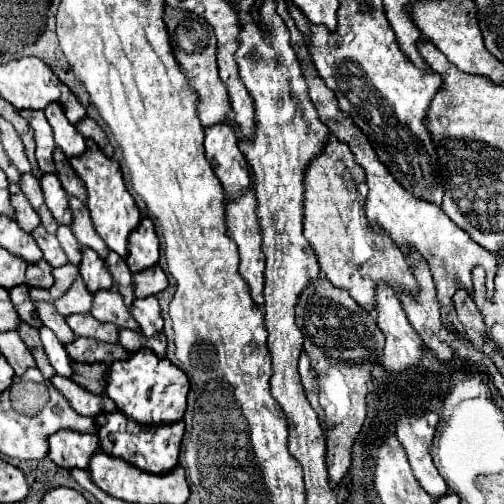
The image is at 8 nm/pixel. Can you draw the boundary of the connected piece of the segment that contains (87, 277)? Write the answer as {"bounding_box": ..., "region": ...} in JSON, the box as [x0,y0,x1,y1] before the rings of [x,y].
{"bounding_box":[79,249,113,293],"region":[[[83,249],[83,261],[79,265],[79,273],[91,293],[113,287],[113,279],[105,267],[105,261],[89,249]]]}

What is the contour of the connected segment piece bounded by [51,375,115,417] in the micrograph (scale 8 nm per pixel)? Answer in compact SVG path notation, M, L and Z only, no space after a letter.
M53 375L51 383L55 385L55 389L59 389L63 393L63 397L71 403L71 407L81 415L95 417L99 413L115 411L115 403L107 395L93 395L91 391L85 391L83 387L79 387L77 383L73 383L67 377Z

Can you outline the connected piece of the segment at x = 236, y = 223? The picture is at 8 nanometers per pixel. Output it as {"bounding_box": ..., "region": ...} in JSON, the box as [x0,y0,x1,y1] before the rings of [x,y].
{"bounding_box":[225,189,265,309],"region":[[[251,189],[235,201],[231,201],[227,207],[225,207],[225,223],[227,223],[227,235],[231,241],[235,241],[237,245],[237,251],[239,251],[239,257],[241,257],[241,263],[239,263],[239,273],[241,277],[247,281],[249,289],[251,289],[251,299],[253,303],[263,309],[263,271],[265,271],[265,255],[261,251],[261,227],[259,227],[259,221],[257,221],[257,215],[255,215],[255,199],[253,199],[253,193]]]}

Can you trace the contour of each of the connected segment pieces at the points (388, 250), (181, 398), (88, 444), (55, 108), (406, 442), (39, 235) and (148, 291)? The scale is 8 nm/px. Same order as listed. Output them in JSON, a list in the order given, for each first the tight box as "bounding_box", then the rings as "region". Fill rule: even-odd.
[{"bounding_box":[303,133,417,307],"region":[[[329,133],[329,139],[325,143],[325,149],[321,155],[309,163],[305,169],[305,199],[303,199],[303,235],[309,241],[311,249],[317,255],[319,267],[325,273],[325,277],[341,289],[347,289],[349,295],[361,305],[361,307],[375,307],[375,287],[379,281],[389,283],[395,287],[395,291],[417,291],[417,281],[411,271],[409,259],[399,251],[399,247],[393,247],[393,241],[387,235],[381,235],[377,227],[373,227],[365,217],[365,199],[367,199],[367,185],[365,185],[365,171],[355,163],[355,157],[351,149],[341,143],[337,137]]]},{"bounding_box":[105,349,189,423],"region":[[[149,349],[131,353],[129,359],[113,361],[105,393],[117,403],[117,409],[137,423],[175,423],[183,419],[187,405],[189,379],[169,359],[157,357]]]},{"bounding_box":[49,429,99,469],"region":[[[61,429],[49,437],[49,457],[65,469],[87,469],[89,459],[99,447],[95,433],[77,433]]]},{"bounding_box":[45,103,85,157],"region":[[[49,103],[45,107],[47,121],[53,127],[55,133],[55,145],[67,155],[67,157],[79,157],[85,151],[85,137],[65,119],[63,107],[59,103]]]},{"bounding_box":[395,411,447,497],"region":[[[429,411],[423,415],[403,413],[397,419],[397,427],[395,427],[395,435],[409,457],[409,465],[413,469],[415,479],[433,497],[441,497],[447,493],[447,483],[439,475],[429,455],[429,445],[431,445],[437,421],[439,421],[439,415],[435,411]]]},{"bounding_box":[31,225,67,267],"region":[[[41,225],[35,227],[35,229],[31,231],[31,237],[33,237],[35,243],[39,245],[39,249],[43,251],[45,261],[47,261],[51,267],[61,267],[61,265],[67,263],[67,257],[65,257],[65,253],[61,251],[61,245],[57,243],[57,237],[51,235],[51,233],[47,233],[45,227],[41,227]]]},{"bounding_box":[133,265,167,297],"region":[[[155,265],[135,273],[133,283],[135,283],[135,297],[149,297],[161,293],[167,287],[167,275],[159,265]]]}]

